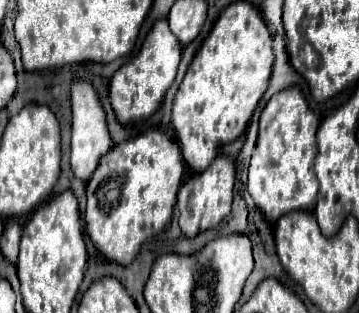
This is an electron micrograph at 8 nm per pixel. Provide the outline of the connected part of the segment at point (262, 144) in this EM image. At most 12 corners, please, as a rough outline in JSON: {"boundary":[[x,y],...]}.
{"boundary":[[270,98],[248,192],[268,222],[314,210],[318,116]]}

